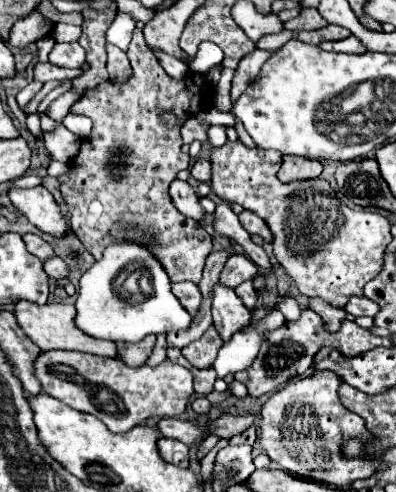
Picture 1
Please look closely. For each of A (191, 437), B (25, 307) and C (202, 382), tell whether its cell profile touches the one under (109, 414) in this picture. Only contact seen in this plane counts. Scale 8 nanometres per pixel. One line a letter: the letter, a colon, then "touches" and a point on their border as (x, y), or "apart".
A: touches (166, 416)
B: touches (80, 351)
C: touches (192, 383)

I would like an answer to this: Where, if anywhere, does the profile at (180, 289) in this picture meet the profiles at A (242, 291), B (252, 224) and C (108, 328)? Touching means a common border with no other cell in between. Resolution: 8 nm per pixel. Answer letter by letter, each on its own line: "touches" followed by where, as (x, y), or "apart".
A: apart
B: apart
C: touches (181, 304)

